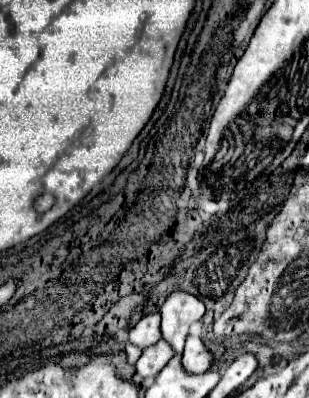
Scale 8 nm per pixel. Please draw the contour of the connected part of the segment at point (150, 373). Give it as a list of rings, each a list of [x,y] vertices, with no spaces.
[[[160,340],[142,352],[140,360],[136,362],[136,372],[142,378],[154,378],[168,364],[172,356],[174,356],[174,350],[168,346],[168,342]]]

